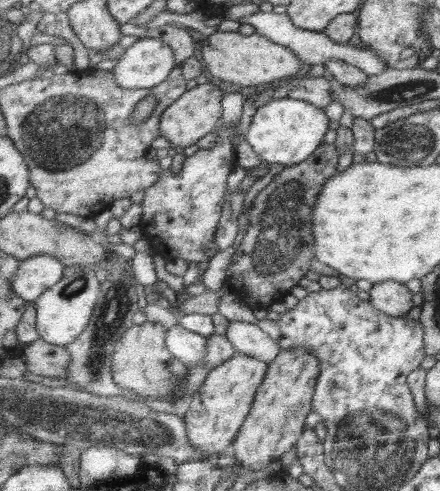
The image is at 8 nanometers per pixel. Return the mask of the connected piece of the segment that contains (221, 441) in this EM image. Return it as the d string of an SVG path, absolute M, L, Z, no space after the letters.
M235 352L232 359L222 363L219 367L212 369L207 379L202 383L194 395L190 398L184 408L184 420L186 421L187 437L194 443L194 446L201 450L206 459L214 460L223 455L229 445L234 445L234 441L242 430L242 425L246 422L247 416L252 412L254 399L268 372L268 363L256 357L251 357L243 352Z

